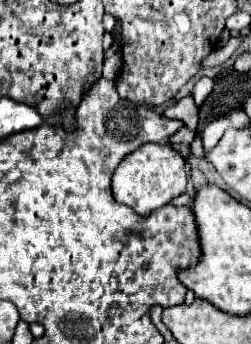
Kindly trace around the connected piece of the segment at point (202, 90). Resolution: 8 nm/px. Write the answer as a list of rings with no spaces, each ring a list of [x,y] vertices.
[[[201,77],[201,79],[197,81],[195,89],[193,89],[193,99],[195,99],[195,103],[201,105],[201,103],[209,97],[211,89],[213,89],[213,79],[211,79],[211,77]]]

